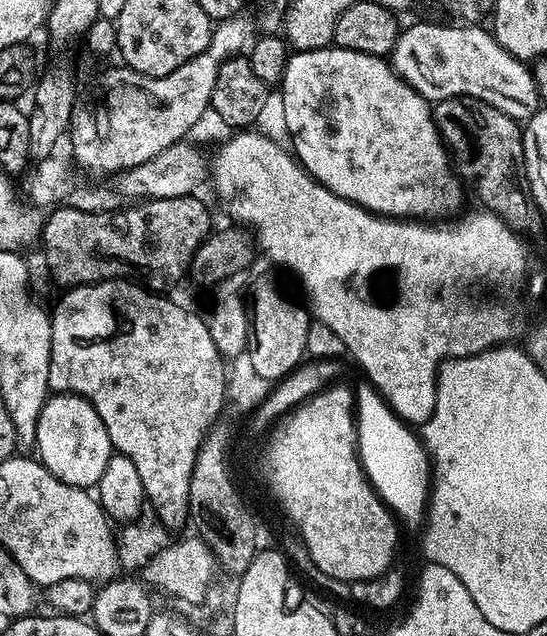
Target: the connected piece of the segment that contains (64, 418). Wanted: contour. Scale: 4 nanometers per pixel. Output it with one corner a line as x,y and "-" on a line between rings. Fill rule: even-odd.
57,393
45,400
37,421
35,455
60,482
86,489
96,488
113,454
111,437
97,409
88,401
68,393

